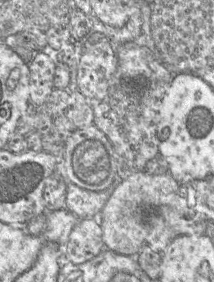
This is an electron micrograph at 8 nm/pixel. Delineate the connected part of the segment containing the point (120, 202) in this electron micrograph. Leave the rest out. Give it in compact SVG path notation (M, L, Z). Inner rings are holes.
M143 171L117 181L110 197L98 215L105 248L123 255L136 256L146 244L147 228L142 212L146 207L158 208L168 203L171 196L178 191L179 183L173 179L169 172L147 174Z

